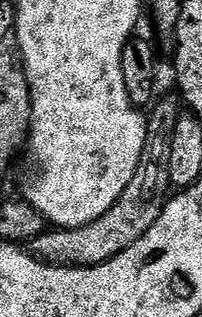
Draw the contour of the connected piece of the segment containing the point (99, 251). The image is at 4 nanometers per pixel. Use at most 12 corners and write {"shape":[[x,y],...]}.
{"shape":[[168,140],[146,146],[118,202],[94,222],[49,227],[30,252],[93,268],[130,250],[170,199]]}

